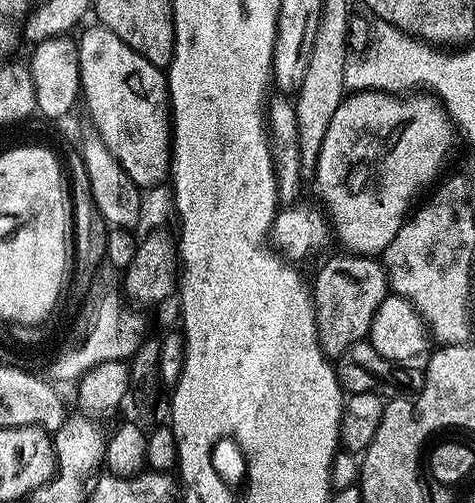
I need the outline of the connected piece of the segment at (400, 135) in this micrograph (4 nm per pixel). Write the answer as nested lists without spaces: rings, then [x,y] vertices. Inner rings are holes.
[[[355,91],[344,96],[343,102],[333,111],[333,119],[329,119],[329,131],[325,131],[325,139],[319,148],[319,162],[315,168],[314,184],[319,185],[319,193],[323,196],[323,201],[327,204],[325,208],[326,216],[329,218],[330,228],[339,236],[339,241],[344,245],[344,250],[355,255],[379,255],[386,249],[387,244],[397,235],[397,231],[403,226],[404,221],[409,216],[412,208],[411,200],[438,175],[443,169],[443,164],[447,161],[447,156],[451,153],[451,148],[455,145],[455,131],[457,135],[457,125],[452,120],[451,113],[445,108],[443,101],[438,96],[428,95],[419,91],[414,95],[400,95],[395,91]]]

